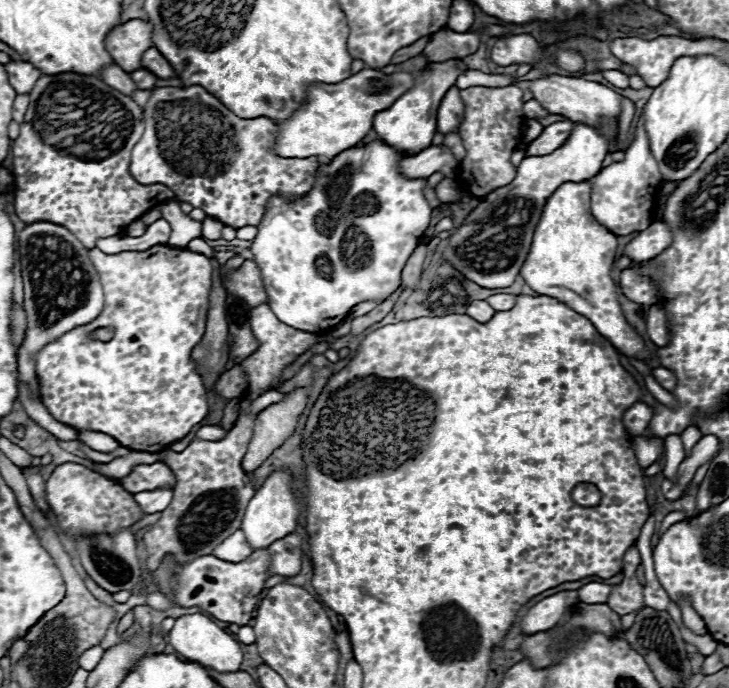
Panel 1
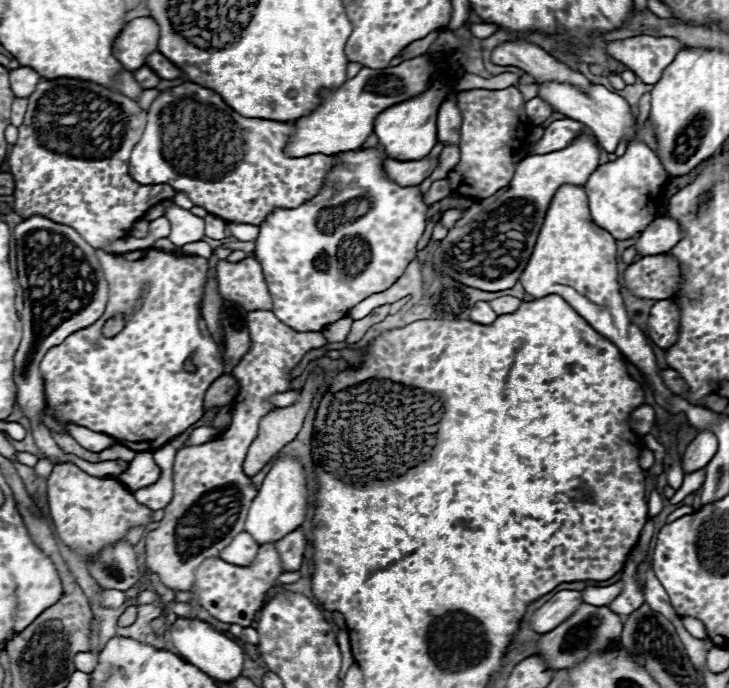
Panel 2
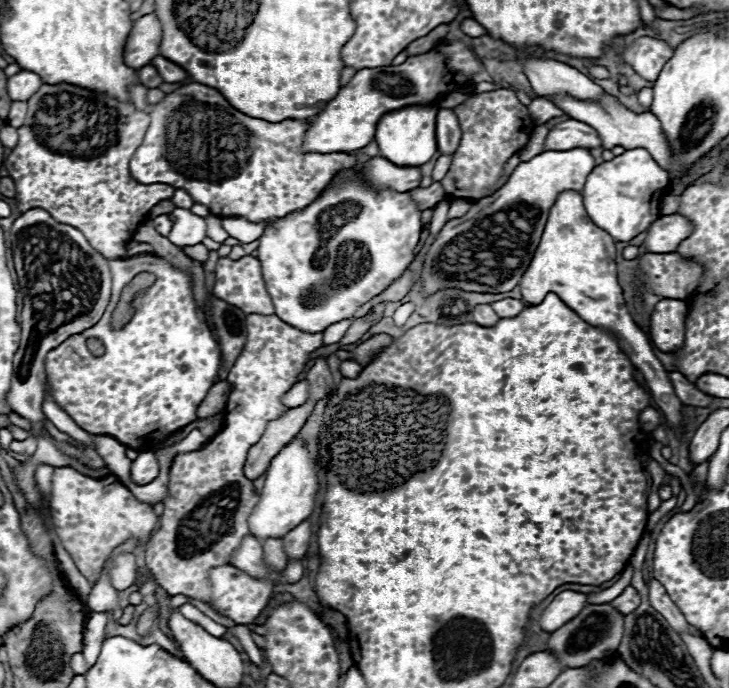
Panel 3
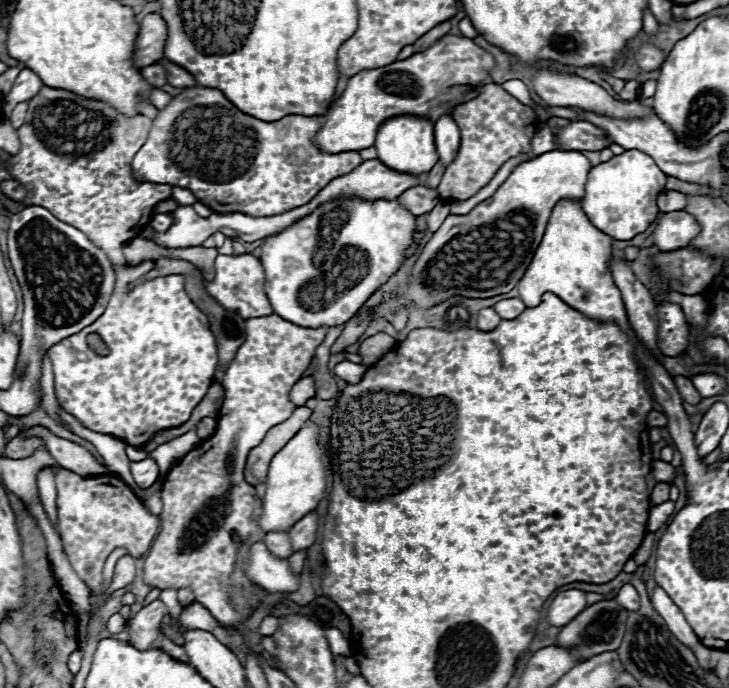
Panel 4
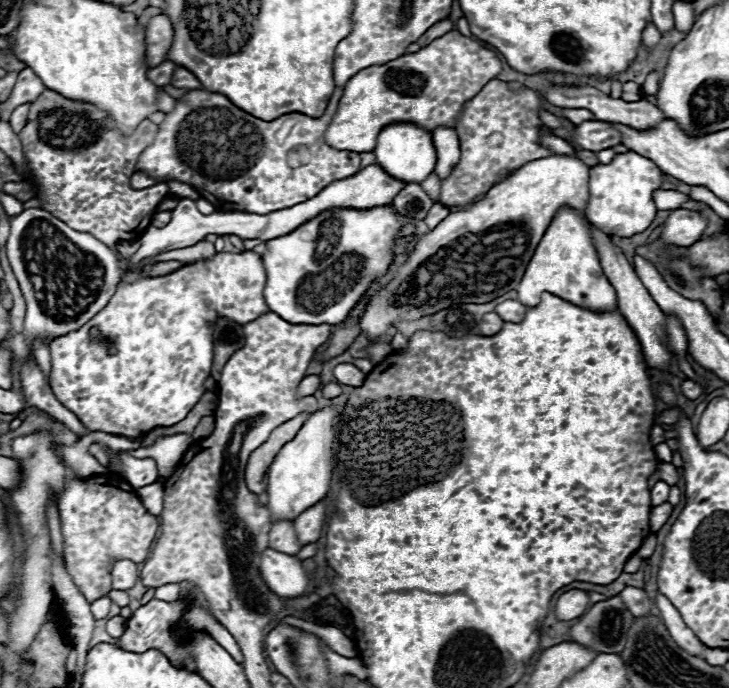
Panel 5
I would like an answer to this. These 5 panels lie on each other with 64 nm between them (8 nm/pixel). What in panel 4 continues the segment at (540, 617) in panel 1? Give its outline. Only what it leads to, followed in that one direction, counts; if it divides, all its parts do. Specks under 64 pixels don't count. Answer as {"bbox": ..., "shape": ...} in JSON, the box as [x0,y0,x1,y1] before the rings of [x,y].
{"bbox":[548,590,586,626],"shape":[[[566,590],[558,594],[548,610],[548,622],[552,626],[564,626],[570,618],[576,618],[586,608],[586,592]]]}

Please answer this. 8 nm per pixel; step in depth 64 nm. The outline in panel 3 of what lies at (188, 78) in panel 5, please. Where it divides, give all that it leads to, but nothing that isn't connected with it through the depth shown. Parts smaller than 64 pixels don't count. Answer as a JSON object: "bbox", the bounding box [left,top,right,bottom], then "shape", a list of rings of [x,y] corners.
{"bbox":[152,56,188,84],"shape":[[[156,56],[156,58],[152,60],[152,66],[158,68],[158,72],[162,74],[164,82],[174,84],[174,82],[184,82],[184,80],[188,78],[188,74],[186,74],[178,64],[174,64],[174,62],[170,62],[170,60],[162,58],[162,56]]]}

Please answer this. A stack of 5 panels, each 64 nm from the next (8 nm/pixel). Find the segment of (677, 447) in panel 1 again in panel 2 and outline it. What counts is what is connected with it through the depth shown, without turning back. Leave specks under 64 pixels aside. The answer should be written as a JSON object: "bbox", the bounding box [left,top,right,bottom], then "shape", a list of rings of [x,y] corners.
{"bbox":[668,464,684,490],"shape":[[[680,464],[672,466],[670,472],[668,472],[668,484],[670,484],[674,490],[678,490],[678,488],[682,486],[682,478],[684,478],[684,472],[682,472]]]}

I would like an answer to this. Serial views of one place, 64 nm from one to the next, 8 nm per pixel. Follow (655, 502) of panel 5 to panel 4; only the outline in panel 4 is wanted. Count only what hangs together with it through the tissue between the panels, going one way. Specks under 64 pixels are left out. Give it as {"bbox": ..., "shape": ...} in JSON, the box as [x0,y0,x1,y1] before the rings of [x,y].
{"bbox":[652,483,670,504],"shape":[[[657,483],[652,490],[652,502],[662,504],[669,500],[670,485],[668,483]]]}

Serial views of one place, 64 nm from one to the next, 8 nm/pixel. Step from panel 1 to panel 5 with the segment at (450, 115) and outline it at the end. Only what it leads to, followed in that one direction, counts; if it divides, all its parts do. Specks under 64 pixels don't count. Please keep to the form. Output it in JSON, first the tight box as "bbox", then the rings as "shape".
{"bbox":[432,128,460,180],"shape":[[[436,128],[432,132],[432,140],[436,146],[436,154],[438,154],[434,172],[440,180],[446,180],[450,176],[450,170],[458,164],[458,158],[460,158],[456,130],[454,128]]]}

